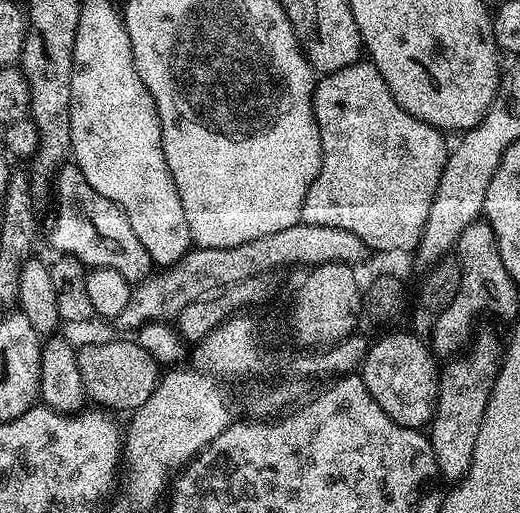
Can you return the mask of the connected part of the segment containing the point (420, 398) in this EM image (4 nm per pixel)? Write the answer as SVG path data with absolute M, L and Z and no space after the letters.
M387 334L368 345L361 363L361 377L365 388L369 388L369 396L373 396L373 400L377 400L397 424L414 430L430 423L439 395L441 366L435 363L432 347L424 339L423 342L415 334Z

